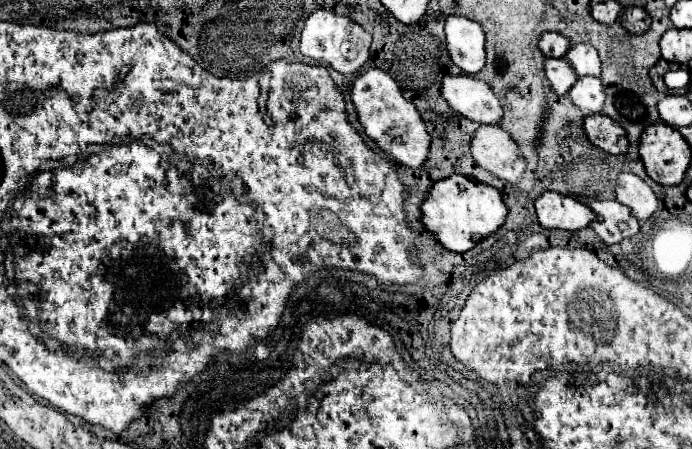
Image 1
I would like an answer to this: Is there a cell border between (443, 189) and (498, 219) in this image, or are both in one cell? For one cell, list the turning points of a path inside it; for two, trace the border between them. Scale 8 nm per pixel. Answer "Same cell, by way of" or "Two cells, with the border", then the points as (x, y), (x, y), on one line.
Same cell, by way of (450, 196), (465, 199)

